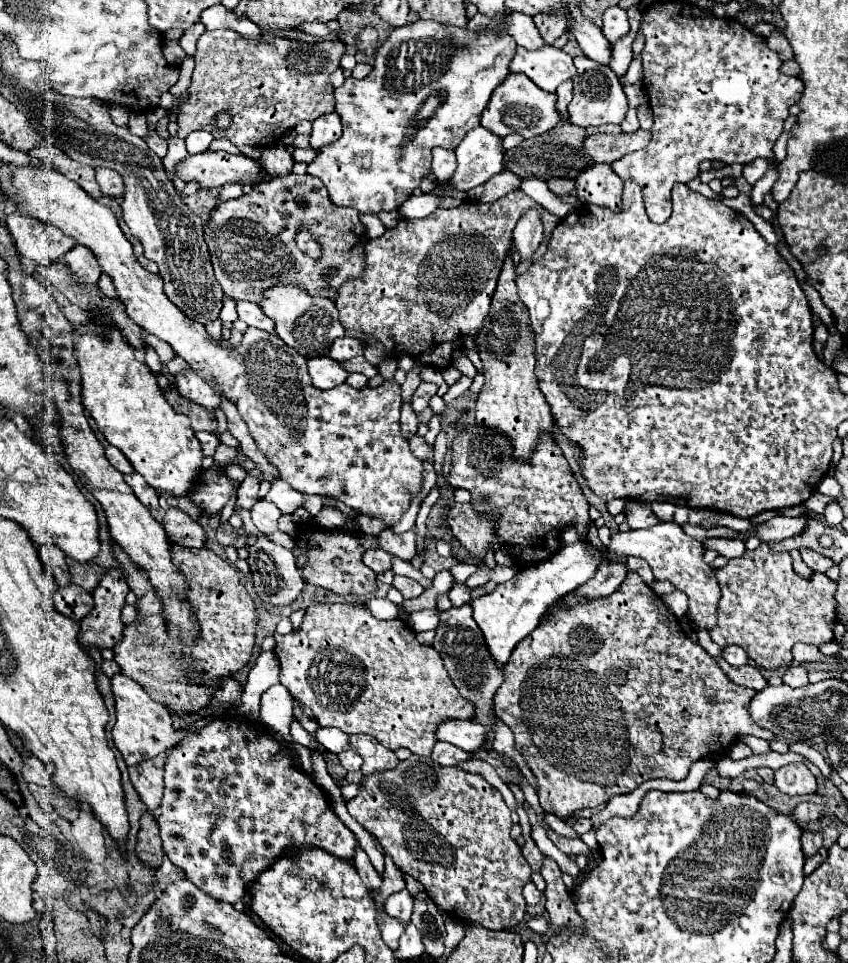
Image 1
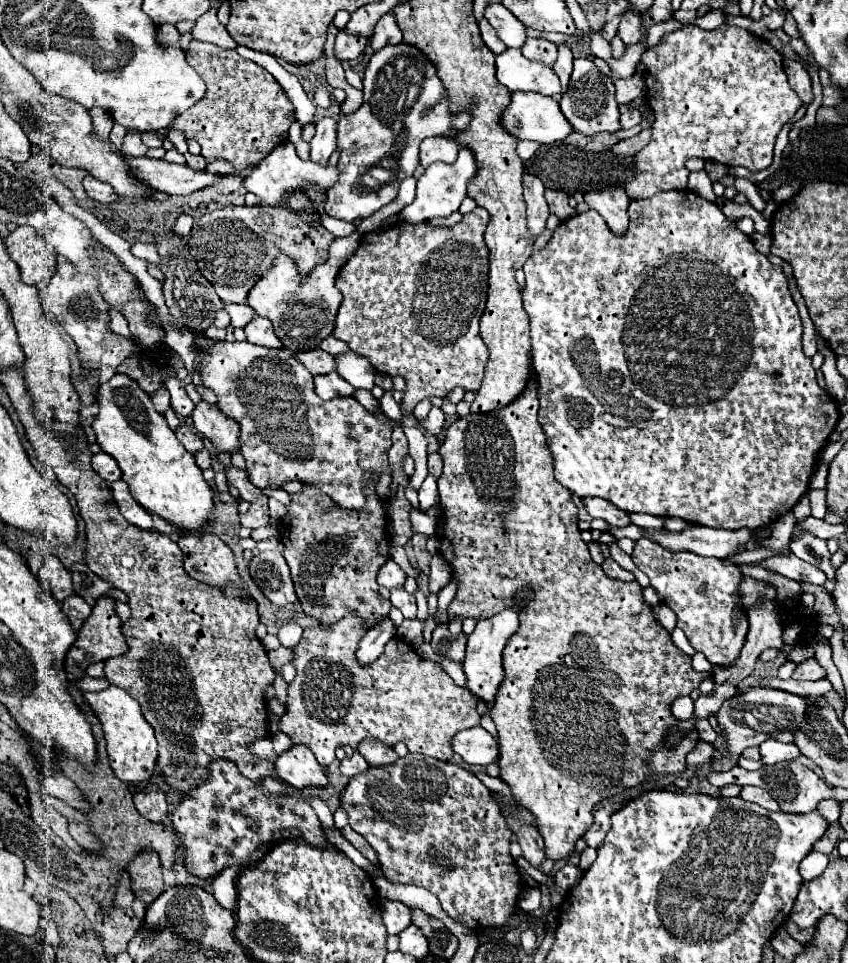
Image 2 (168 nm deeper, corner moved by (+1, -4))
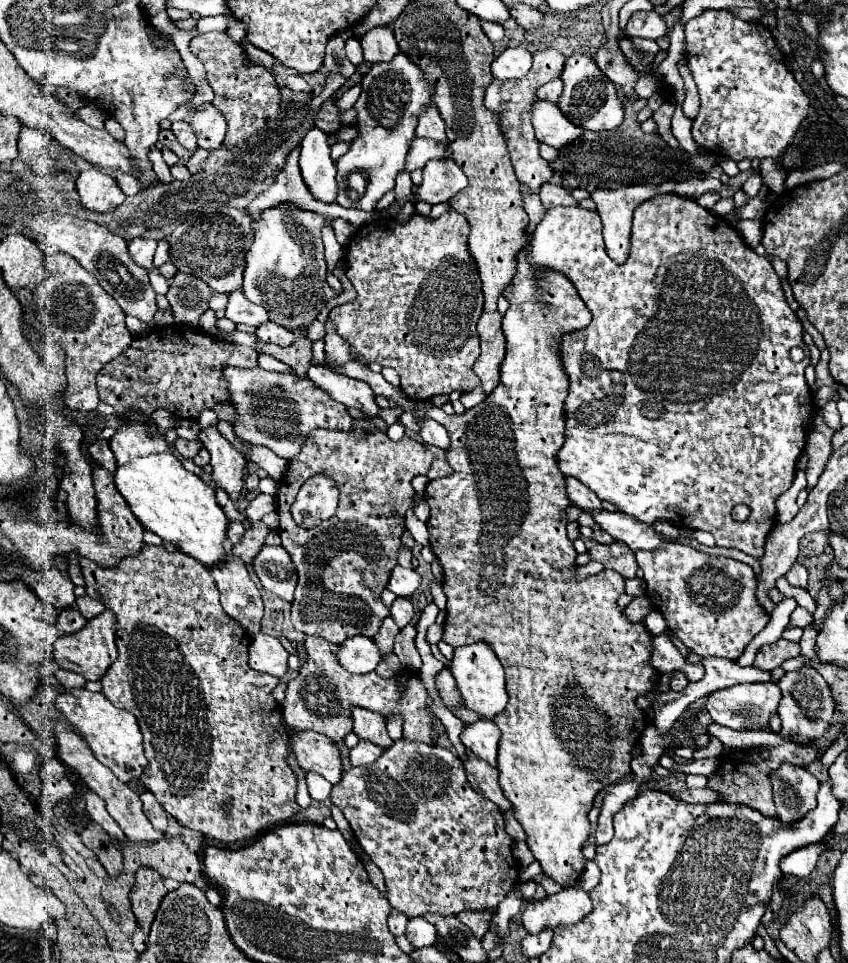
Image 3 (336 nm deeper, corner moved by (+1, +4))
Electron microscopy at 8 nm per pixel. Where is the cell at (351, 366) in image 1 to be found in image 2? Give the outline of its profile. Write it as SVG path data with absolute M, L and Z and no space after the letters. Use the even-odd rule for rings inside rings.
M312 349L312 351L304 351L304 353L298 353L296 355L298 361L302 361L306 365L306 369L312 373L312 375L324 375L324 373L334 373L338 363L336 363L336 357L322 351L322 349Z

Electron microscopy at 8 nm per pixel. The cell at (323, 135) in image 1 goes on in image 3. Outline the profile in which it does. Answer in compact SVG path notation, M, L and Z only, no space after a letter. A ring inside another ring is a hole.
M318 127L310 129L302 139L300 147L300 173L302 179L316 201L334 203L336 201L336 167L330 159L330 147L326 143L326 133Z

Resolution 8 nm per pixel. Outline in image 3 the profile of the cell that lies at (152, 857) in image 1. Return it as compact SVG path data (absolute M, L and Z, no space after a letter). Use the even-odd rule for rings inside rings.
M140 867L140 871L136 873L136 883L130 891L130 901L132 901L132 913L136 915L136 923L142 927L144 935L148 935L152 919L156 917L156 911L166 895L166 887L162 877L148 869L148 867Z

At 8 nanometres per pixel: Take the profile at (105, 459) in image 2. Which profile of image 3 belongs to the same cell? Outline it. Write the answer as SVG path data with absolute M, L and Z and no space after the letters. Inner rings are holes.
M98 439L96 443L92 443L92 445L90 445L90 455L92 455L92 459L94 459L100 467L104 467L106 471L110 471L110 473L116 471L116 459L114 459L114 455L112 455L110 445L108 445L106 439Z

